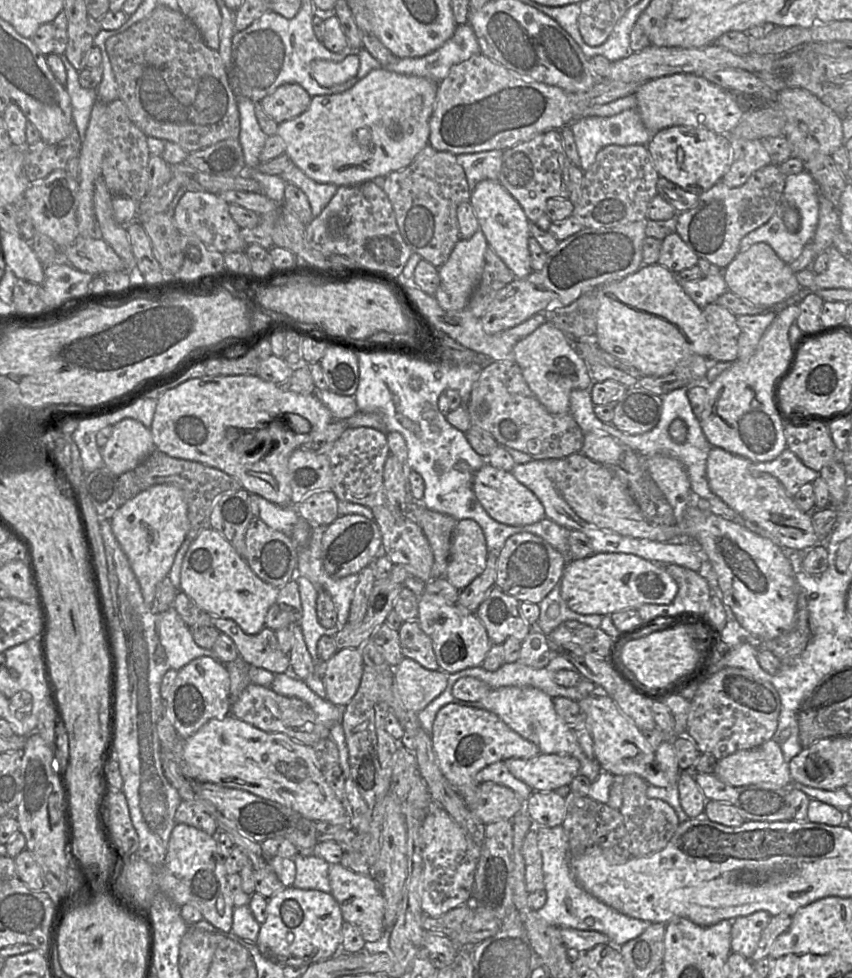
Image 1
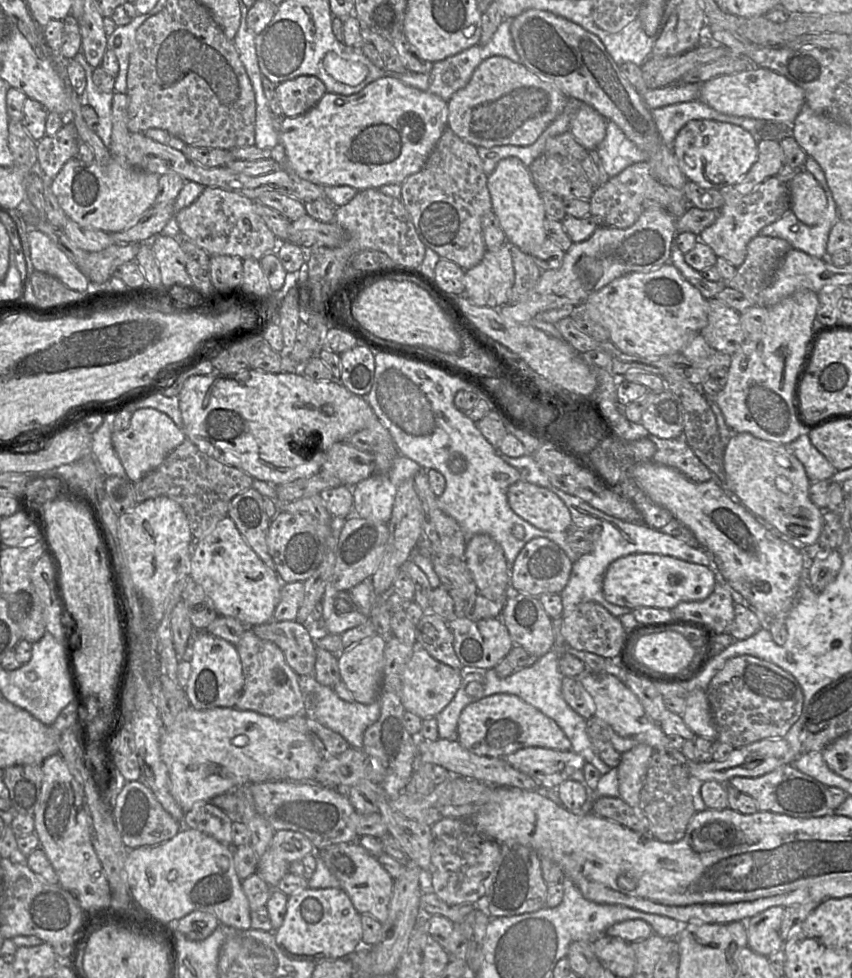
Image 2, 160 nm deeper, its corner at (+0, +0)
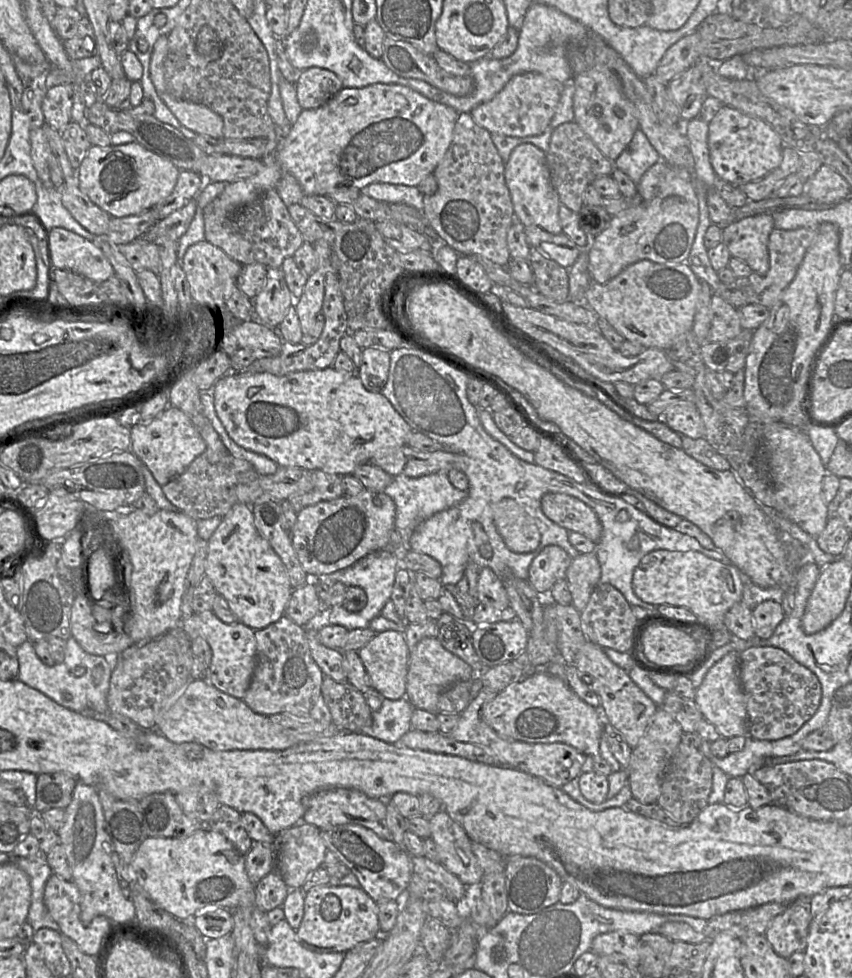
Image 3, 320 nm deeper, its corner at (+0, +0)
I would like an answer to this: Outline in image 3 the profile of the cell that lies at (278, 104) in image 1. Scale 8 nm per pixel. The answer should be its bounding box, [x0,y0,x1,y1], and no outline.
[295,67,343,110]

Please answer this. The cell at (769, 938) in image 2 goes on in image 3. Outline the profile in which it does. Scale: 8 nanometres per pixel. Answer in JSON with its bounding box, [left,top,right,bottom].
[764,900,813,958]

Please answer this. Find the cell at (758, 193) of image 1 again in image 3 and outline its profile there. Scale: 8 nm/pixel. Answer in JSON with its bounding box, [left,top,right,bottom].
[722,213,774,275]

